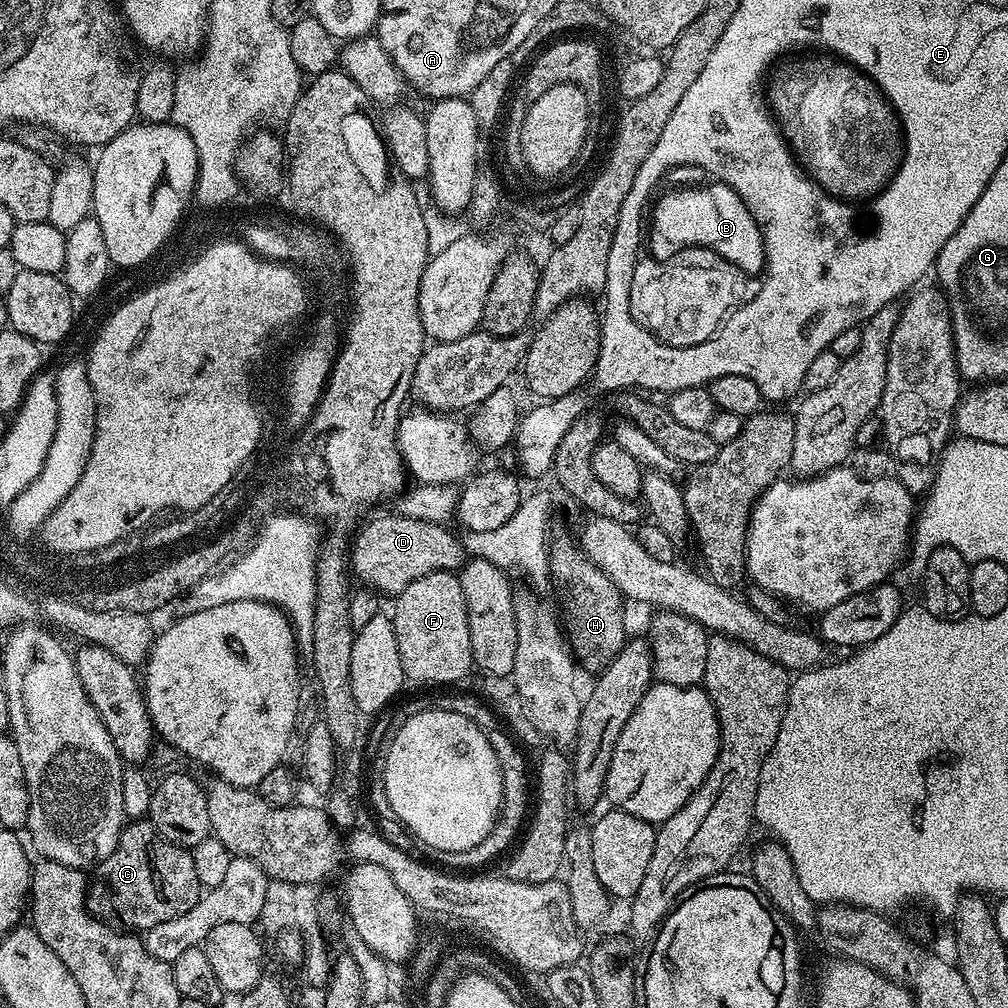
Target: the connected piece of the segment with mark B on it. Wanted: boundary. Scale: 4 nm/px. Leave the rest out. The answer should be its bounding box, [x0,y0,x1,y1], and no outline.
[648,182,764,275]

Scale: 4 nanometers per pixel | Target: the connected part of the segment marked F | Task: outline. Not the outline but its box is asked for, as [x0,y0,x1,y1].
[390,572,474,686]

